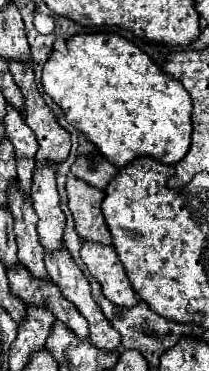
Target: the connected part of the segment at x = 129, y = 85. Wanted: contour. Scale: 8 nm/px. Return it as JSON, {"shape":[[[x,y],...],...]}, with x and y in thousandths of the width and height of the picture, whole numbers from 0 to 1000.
{"shape":[[[373,89],[316,111],[316,143],[249,137],[201,186],[201,235],[316,310],[316,326],[392,353],[555,450],[593,450],[641,423],[718,418],[775,439],[852,439],[900,396],[919,358],[919,272],[890,240],[833,213],[804,208],[756,175],[670,137],[632,111],[593,105],[565,89]]]}

